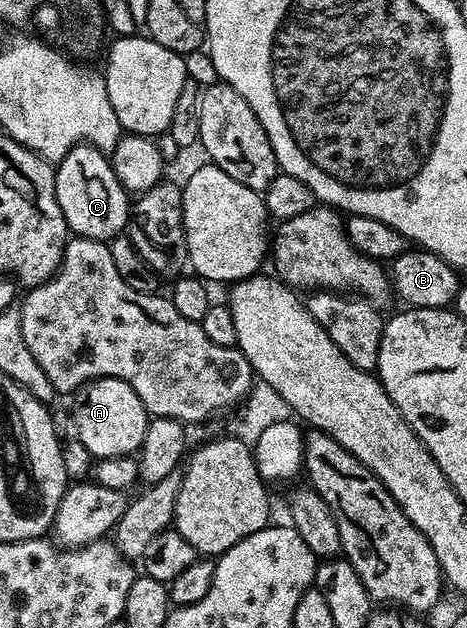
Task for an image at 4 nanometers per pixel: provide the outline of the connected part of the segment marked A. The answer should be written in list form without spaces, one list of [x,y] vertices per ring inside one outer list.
[[[95,378],[74,391],[74,398],[77,440],[89,448],[92,459],[125,458],[142,447],[149,415],[137,392],[125,380]]]

